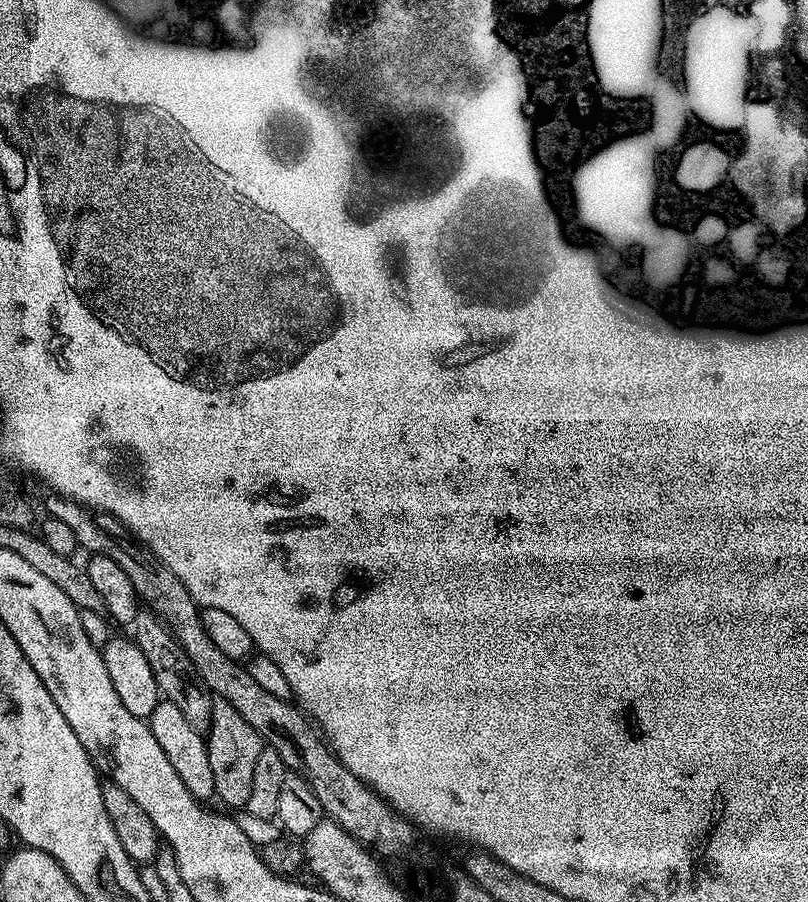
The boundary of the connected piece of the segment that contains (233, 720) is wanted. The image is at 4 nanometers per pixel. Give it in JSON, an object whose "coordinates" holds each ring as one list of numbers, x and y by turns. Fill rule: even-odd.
{"coordinates":[[216,698,212,701,212,727,206,734,210,771,214,774,215,799,221,800,228,808,247,809,250,802,250,789,254,779,254,765,258,762,258,754,266,747,258,730,230,706,230,702]]}

